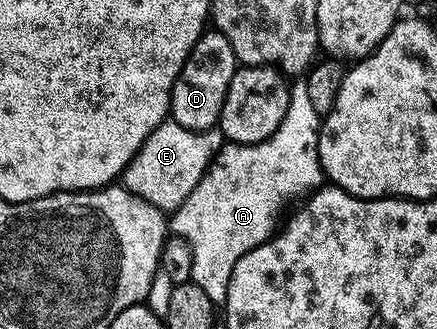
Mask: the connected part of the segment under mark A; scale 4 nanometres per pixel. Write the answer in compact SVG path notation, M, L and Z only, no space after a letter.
M293 81L288 111L276 131L258 144L224 144L184 203L171 211L171 233L185 238L192 249L192 282L210 296L212 303L222 304L228 299L234 264L277 233L280 213L288 202L311 195L325 181L318 156L321 121L310 104L304 81Z

